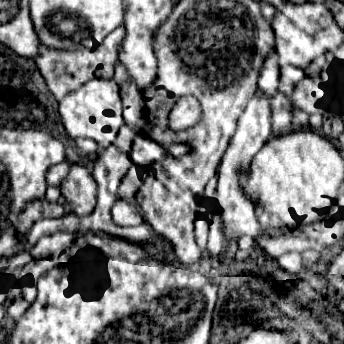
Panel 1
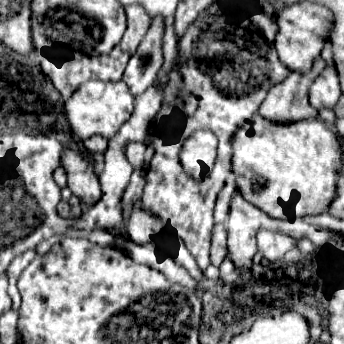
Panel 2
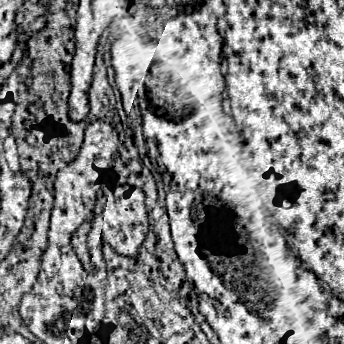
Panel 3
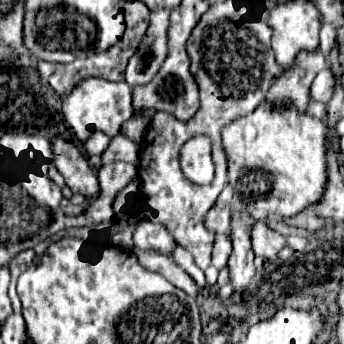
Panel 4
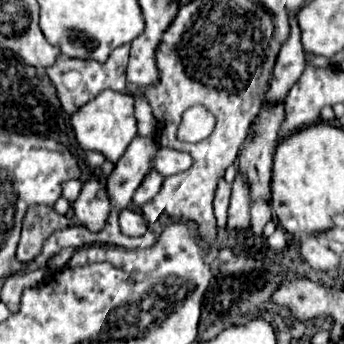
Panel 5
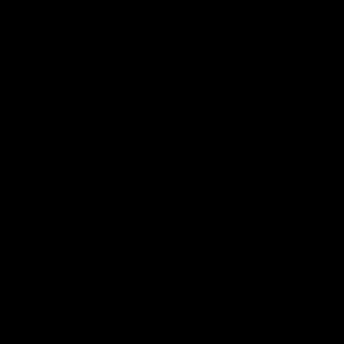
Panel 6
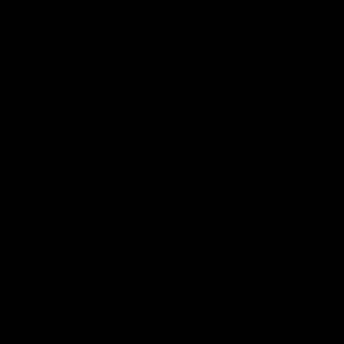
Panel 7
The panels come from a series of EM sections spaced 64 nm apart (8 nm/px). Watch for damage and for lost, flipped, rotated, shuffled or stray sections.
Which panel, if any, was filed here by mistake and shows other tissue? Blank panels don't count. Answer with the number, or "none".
3

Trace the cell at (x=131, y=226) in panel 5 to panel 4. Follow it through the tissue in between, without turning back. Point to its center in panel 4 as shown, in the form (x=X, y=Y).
(x=147, y=235)

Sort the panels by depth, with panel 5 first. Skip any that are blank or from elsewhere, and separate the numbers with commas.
5, 1, 2, 4

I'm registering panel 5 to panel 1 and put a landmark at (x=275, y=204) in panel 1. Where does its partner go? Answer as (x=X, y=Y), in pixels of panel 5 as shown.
(x=294, y=193)

